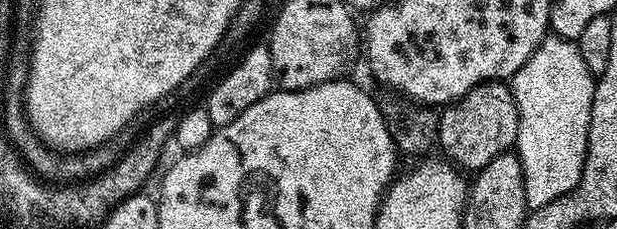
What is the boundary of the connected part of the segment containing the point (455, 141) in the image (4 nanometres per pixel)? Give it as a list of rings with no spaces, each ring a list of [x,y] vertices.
[[[503,81],[482,83],[469,89],[456,103],[442,108],[437,147],[454,166],[467,173],[478,173],[493,157],[508,154],[518,135],[519,110],[510,86]]]

